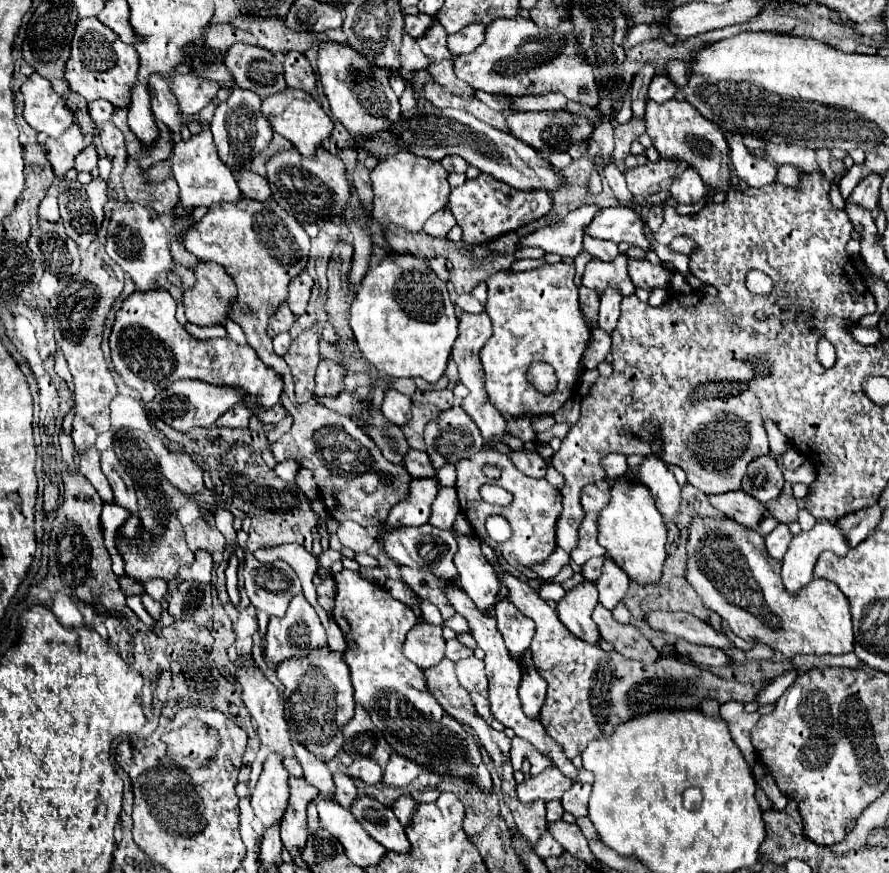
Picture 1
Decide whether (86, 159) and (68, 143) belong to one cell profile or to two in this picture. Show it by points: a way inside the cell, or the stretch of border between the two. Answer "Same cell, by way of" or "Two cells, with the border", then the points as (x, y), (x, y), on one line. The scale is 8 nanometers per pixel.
Two cells, with the border (74, 168), (75, 156), (79, 154), (81, 150), (84, 150), (87, 146), (90, 146), (93, 143)

